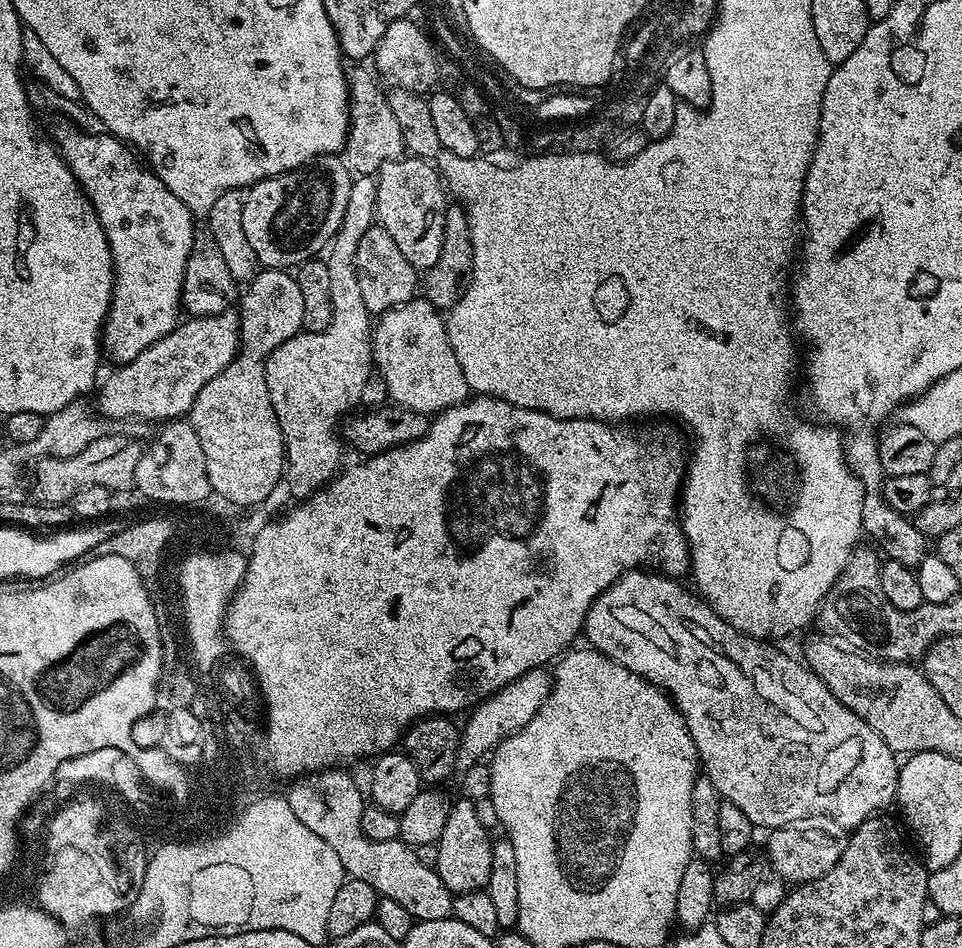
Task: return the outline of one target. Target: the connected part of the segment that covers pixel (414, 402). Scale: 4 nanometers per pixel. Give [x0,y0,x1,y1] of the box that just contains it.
[372,298,470,417]

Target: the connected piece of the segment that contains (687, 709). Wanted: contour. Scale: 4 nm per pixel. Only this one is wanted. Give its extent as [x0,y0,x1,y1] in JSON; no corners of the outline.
[583,570,897,830]

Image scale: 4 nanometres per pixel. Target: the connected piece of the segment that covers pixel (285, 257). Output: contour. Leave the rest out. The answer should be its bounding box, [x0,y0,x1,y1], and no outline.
[242,154,353,270]

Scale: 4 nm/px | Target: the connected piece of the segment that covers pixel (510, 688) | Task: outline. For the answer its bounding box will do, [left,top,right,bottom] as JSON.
[460,668,552,762]

